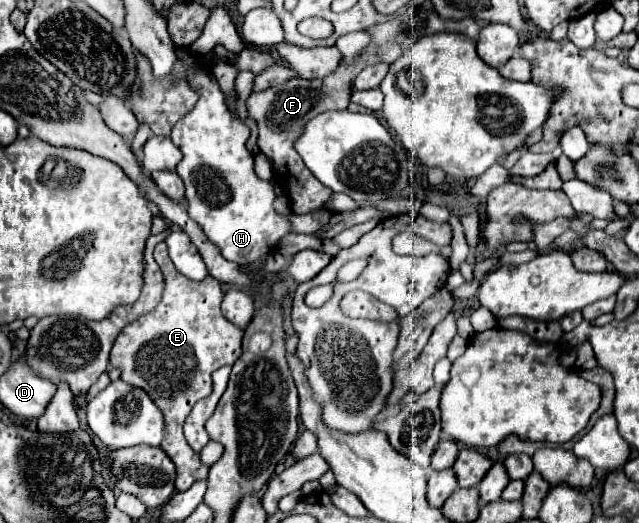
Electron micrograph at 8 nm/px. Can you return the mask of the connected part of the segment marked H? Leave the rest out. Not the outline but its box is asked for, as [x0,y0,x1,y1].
[170,66,292,266]

